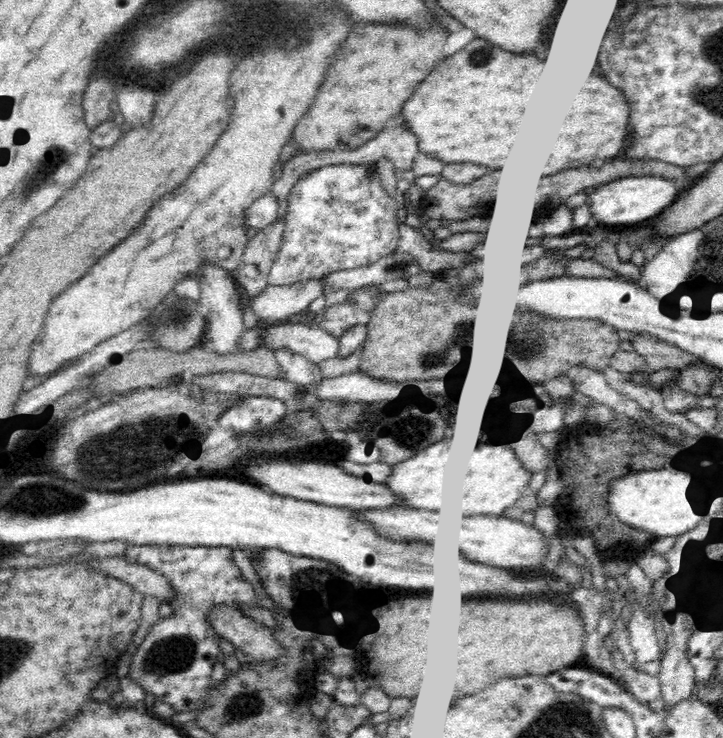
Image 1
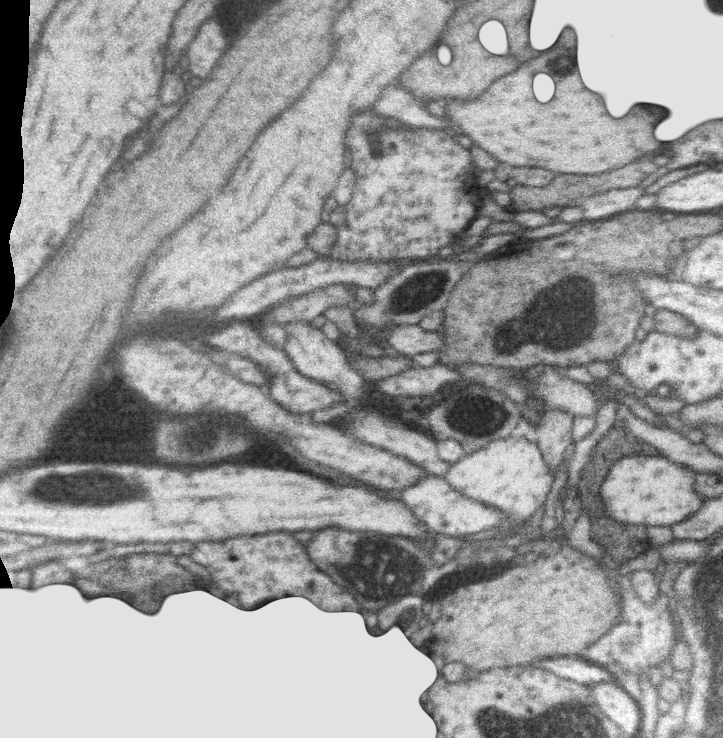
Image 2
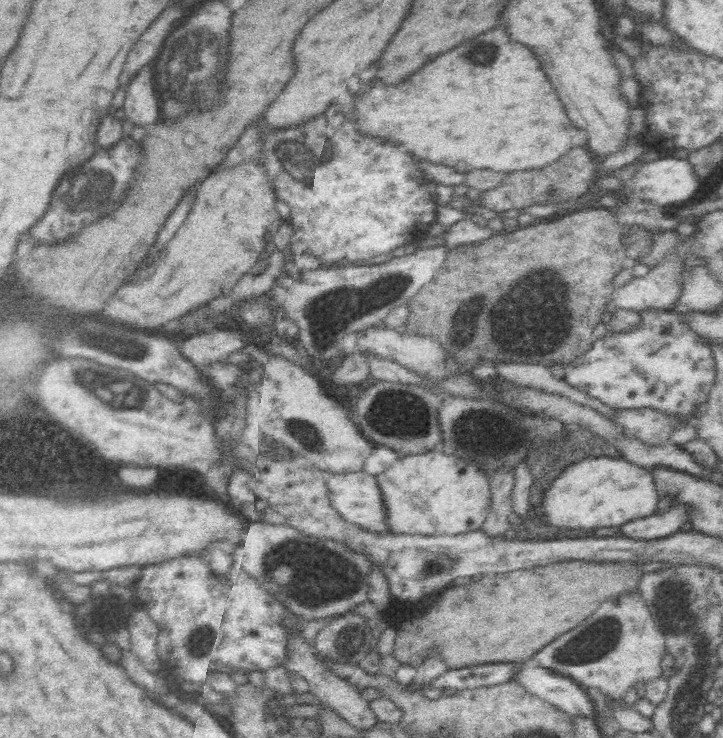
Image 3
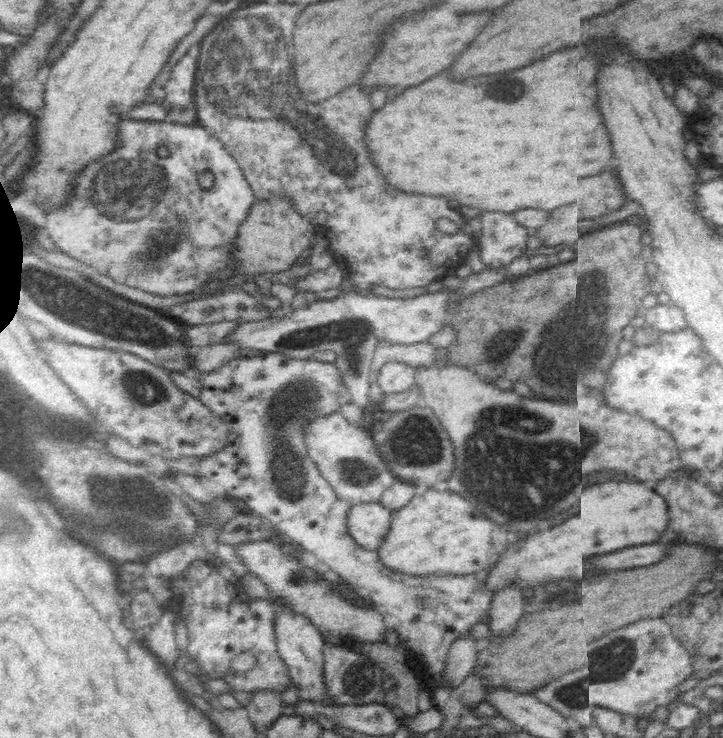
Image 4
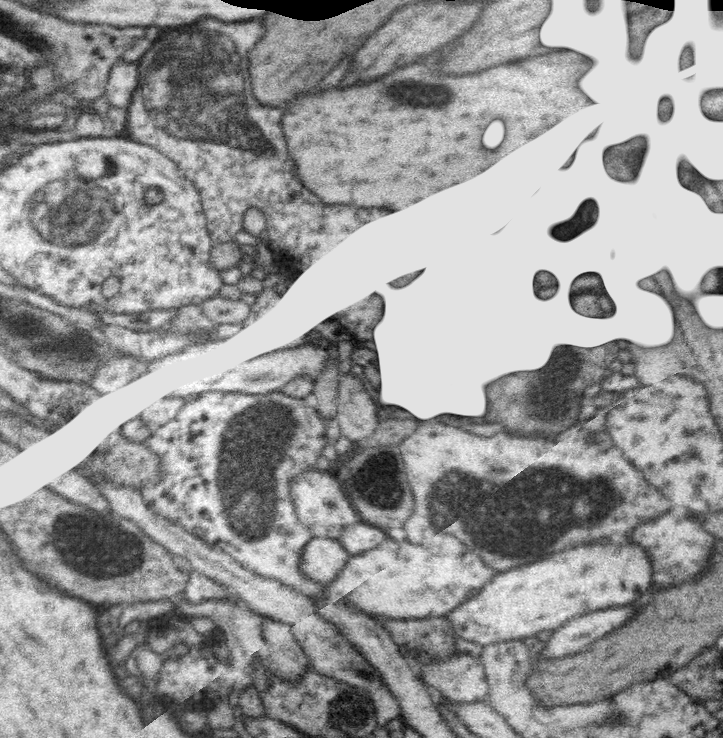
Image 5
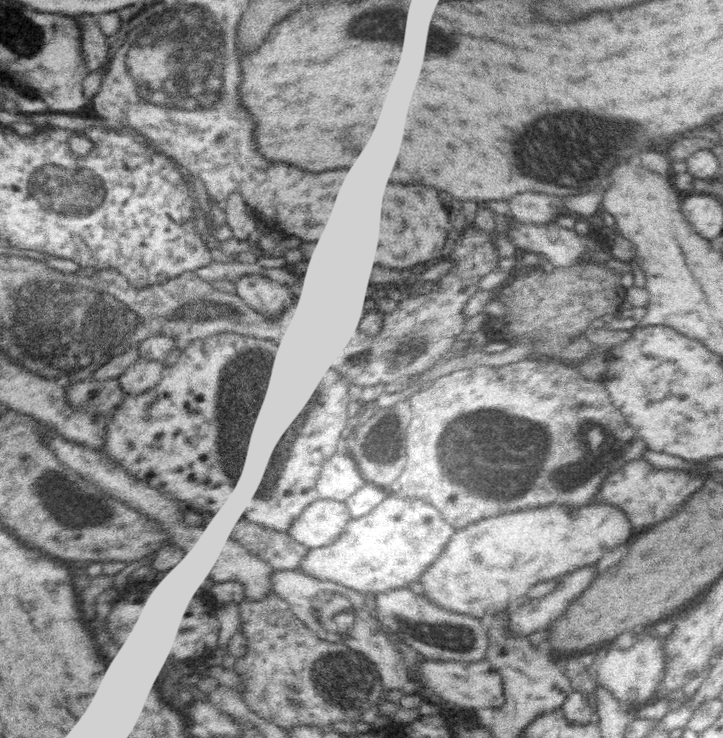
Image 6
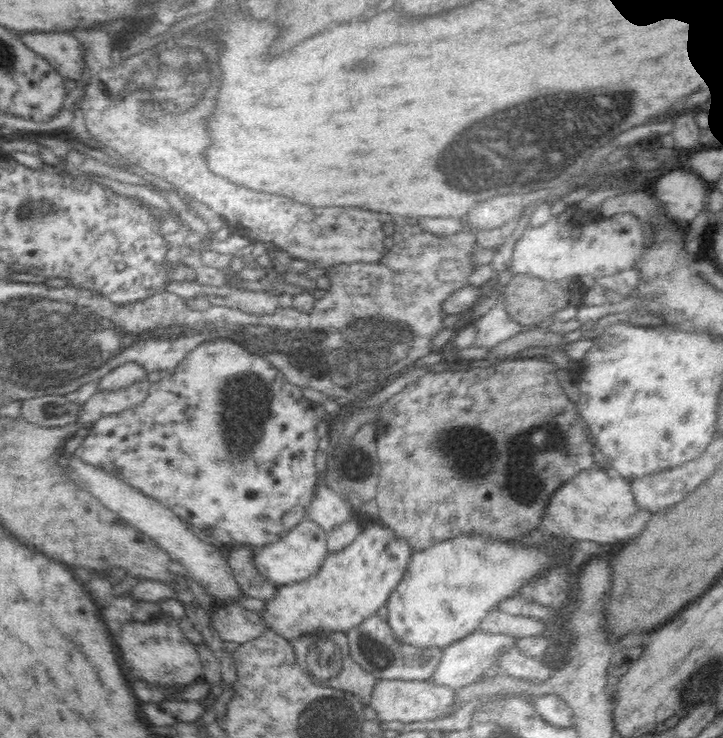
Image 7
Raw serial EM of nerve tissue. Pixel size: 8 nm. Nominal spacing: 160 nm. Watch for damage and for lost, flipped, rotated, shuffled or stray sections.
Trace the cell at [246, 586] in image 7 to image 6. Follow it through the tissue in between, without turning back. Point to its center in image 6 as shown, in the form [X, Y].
[277, 548]

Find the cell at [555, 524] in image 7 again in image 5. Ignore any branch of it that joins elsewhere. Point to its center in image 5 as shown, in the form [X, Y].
[676, 550]

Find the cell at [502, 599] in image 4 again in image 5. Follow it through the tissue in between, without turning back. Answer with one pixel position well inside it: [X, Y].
[644, 725]

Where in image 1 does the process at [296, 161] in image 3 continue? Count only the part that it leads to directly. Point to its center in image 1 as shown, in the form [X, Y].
[340, 217]

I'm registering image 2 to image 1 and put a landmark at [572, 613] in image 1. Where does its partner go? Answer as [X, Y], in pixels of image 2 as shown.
[591, 599]

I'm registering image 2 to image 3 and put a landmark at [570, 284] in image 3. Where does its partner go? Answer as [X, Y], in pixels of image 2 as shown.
[611, 277]

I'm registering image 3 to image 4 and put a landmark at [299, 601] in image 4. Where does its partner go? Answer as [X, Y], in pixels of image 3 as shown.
[279, 576]

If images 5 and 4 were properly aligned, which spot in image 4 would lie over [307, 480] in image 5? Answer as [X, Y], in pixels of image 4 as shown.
[342, 447]

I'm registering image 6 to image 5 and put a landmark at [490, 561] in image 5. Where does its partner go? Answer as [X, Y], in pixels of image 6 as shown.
[469, 512]

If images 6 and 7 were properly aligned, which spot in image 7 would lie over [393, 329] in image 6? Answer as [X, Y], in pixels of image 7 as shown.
[341, 327]

